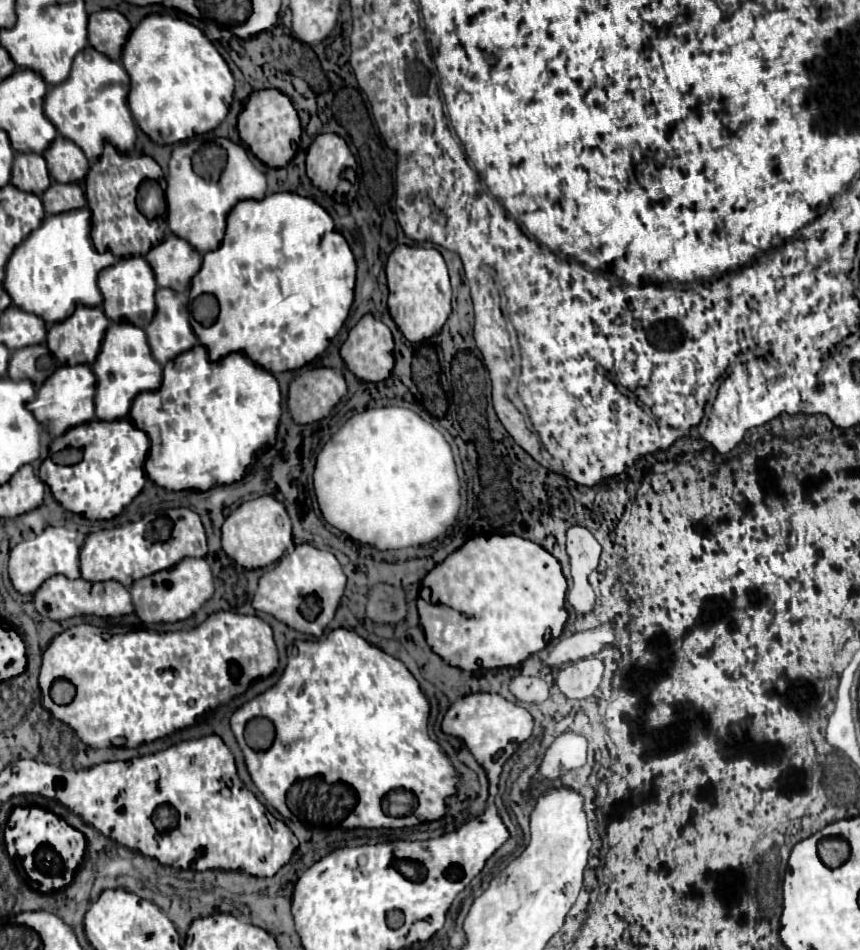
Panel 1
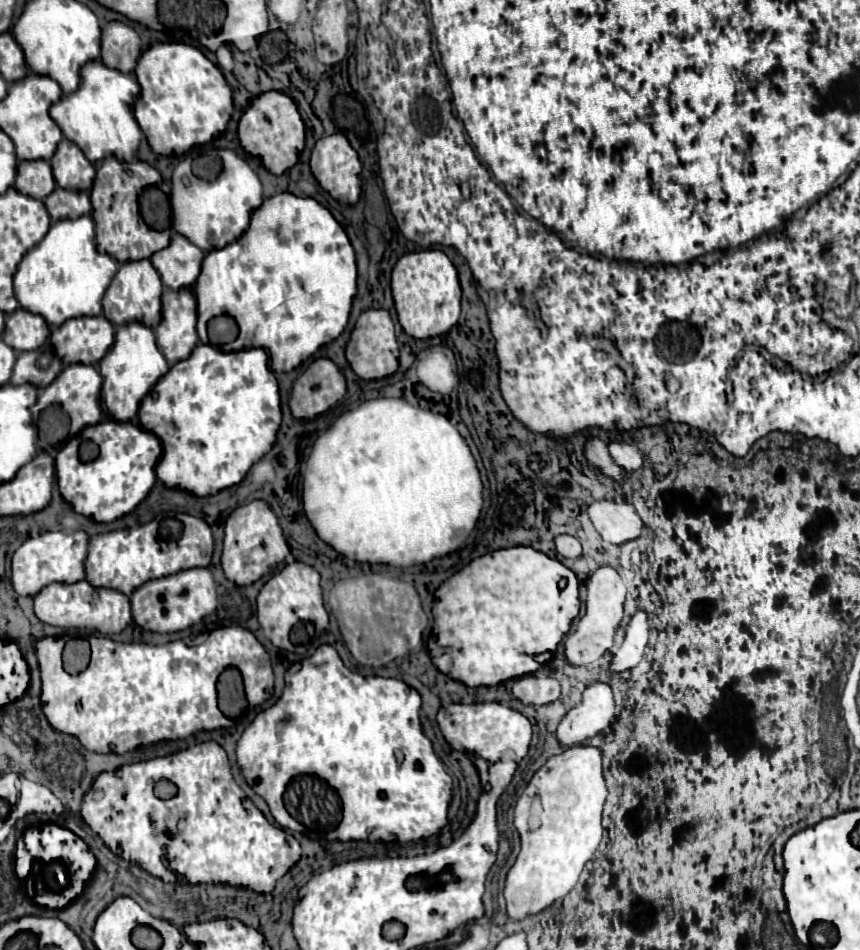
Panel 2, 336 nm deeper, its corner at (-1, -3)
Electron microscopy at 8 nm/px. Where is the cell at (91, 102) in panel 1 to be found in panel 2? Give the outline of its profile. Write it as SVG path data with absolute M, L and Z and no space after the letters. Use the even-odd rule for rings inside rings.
M94 60L82 66L82 82L78 90L64 94L62 102L56 102L54 106L50 106L50 118L58 122L62 134L70 138L70 142L74 142L76 146L82 146L82 152L86 154L86 158L90 158L90 162L100 162L108 154L116 154L116 158L122 162L134 162L142 140L142 130L132 114L132 108L138 96L140 96L140 86L132 74L122 74L118 70L104 66L102 60Z

